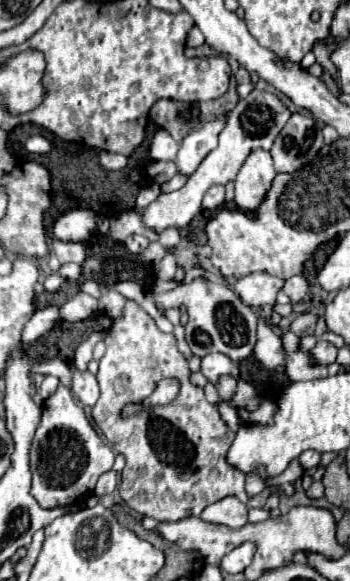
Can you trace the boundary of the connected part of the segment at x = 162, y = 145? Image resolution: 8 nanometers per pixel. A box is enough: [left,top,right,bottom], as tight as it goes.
[149,130,179,160]

